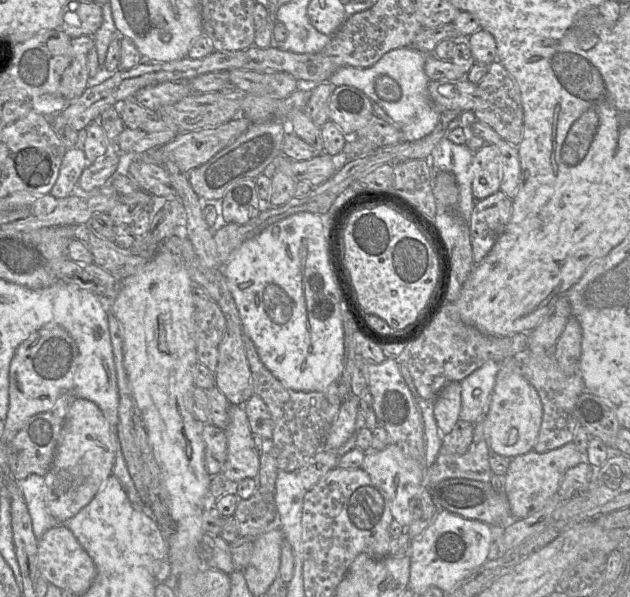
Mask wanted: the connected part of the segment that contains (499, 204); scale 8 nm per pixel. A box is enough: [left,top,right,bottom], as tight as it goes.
[469,190,512,264]

